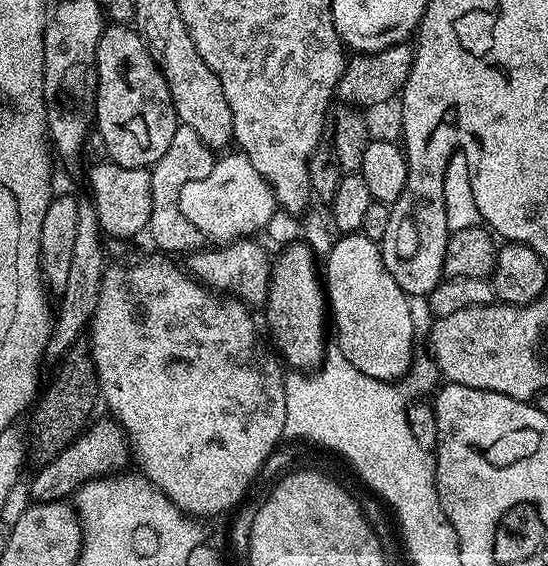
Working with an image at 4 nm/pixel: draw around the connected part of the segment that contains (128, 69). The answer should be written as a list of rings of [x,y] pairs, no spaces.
[[[128,24],[105,25],[102,32],[102,40],[98,40],[98,48],[96,49],[96,117],[94,119],[94,126],[102,136],[102,140],[106,140],[106,152],[109,159],[119,164],[119,166],[125,166],[126,168],[151,168],[158,160],[162,160],[162,155],[165,154],[166,148],[170,148],[170,140],[174,136],[177,125],[174,104],[170,100],[170,88],[166,84],[166,80],[162,76],[158,64],[150,56],[146,44],[141,40],[140,31]]]

